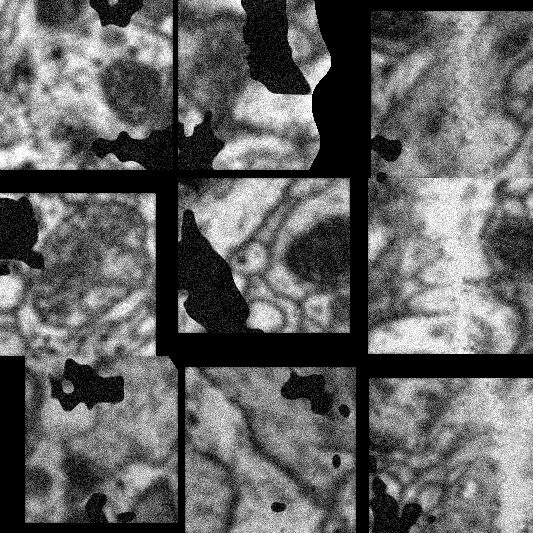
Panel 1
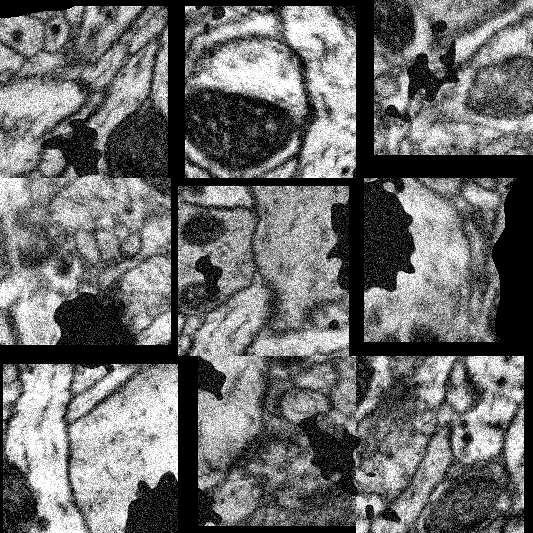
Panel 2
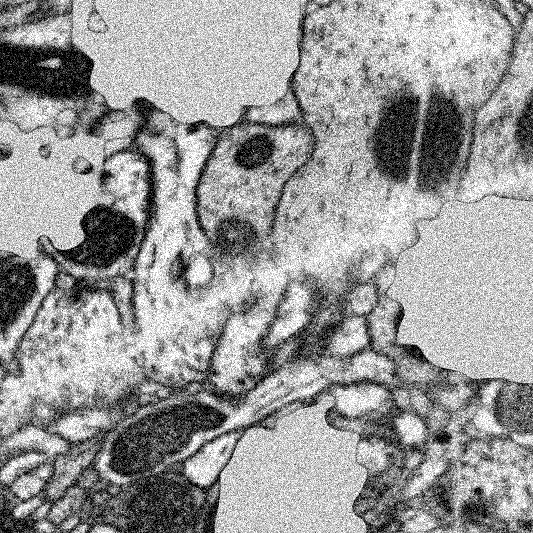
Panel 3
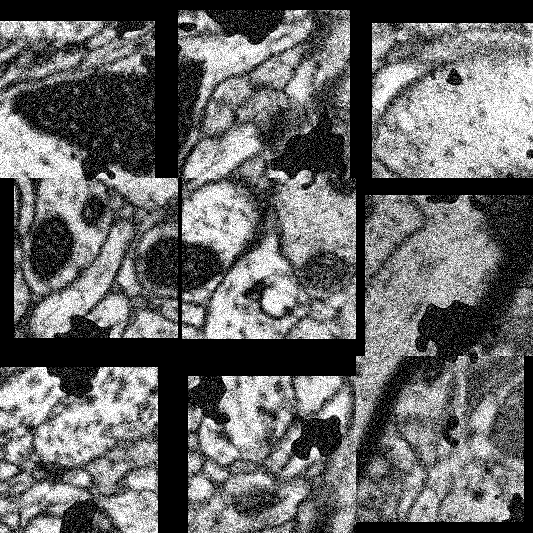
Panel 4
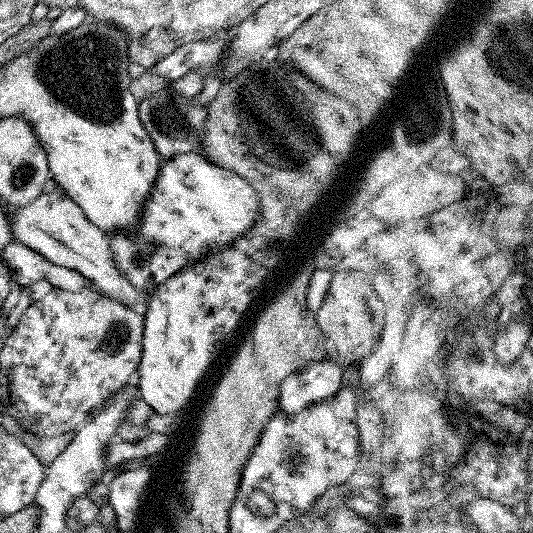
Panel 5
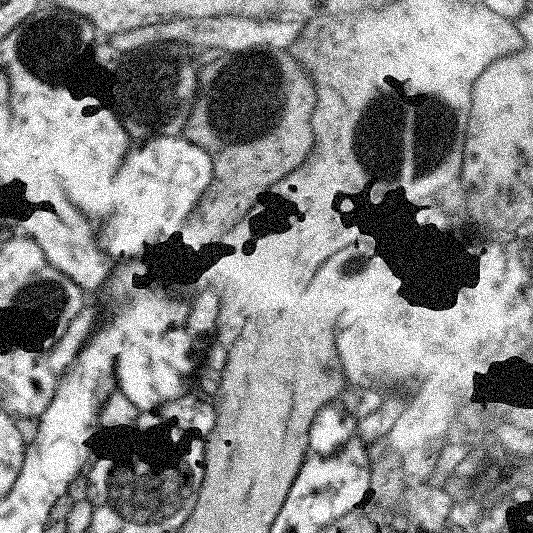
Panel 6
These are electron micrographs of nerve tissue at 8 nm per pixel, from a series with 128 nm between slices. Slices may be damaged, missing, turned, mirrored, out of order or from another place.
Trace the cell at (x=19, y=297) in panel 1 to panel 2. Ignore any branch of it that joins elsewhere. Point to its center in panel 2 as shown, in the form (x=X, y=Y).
(x=224, y=508)

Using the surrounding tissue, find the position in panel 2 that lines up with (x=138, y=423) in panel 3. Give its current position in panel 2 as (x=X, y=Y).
(x=438, y=498)

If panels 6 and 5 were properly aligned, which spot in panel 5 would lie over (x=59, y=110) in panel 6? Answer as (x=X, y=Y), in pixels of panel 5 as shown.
(x=97, y=146)

